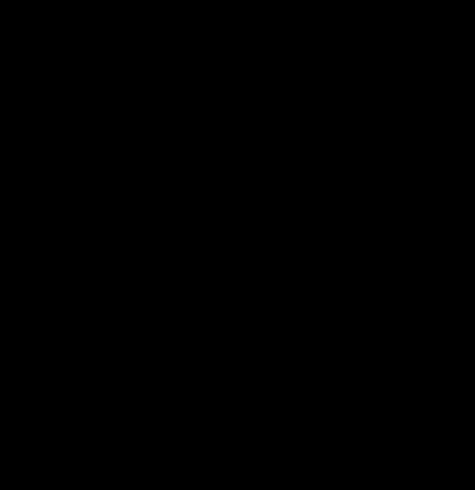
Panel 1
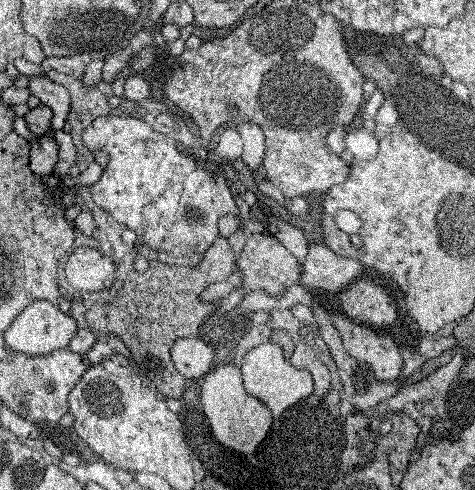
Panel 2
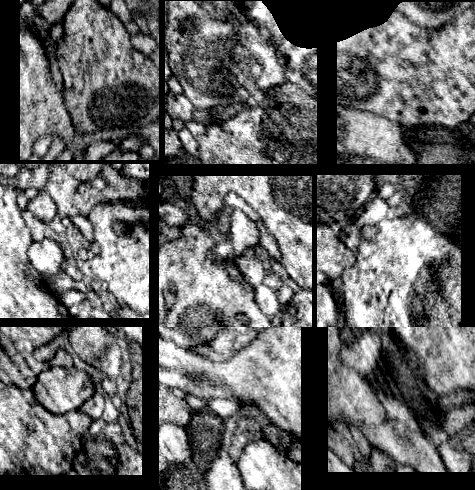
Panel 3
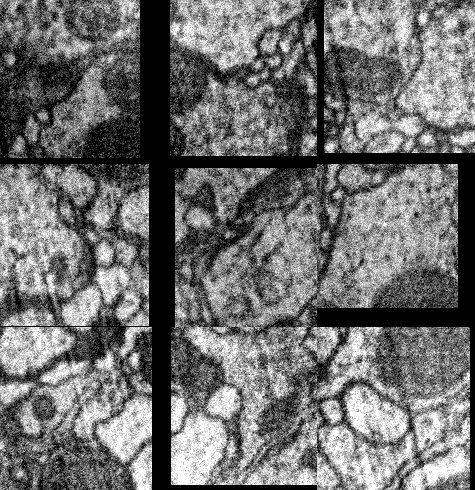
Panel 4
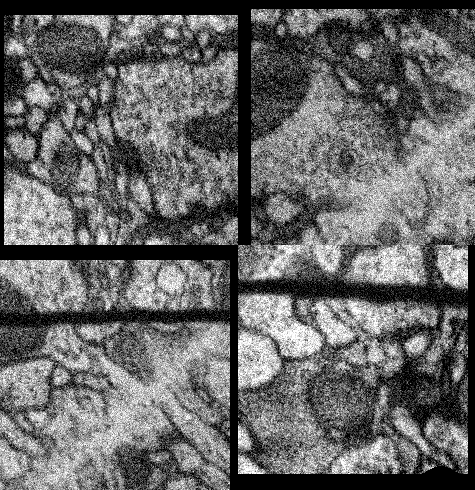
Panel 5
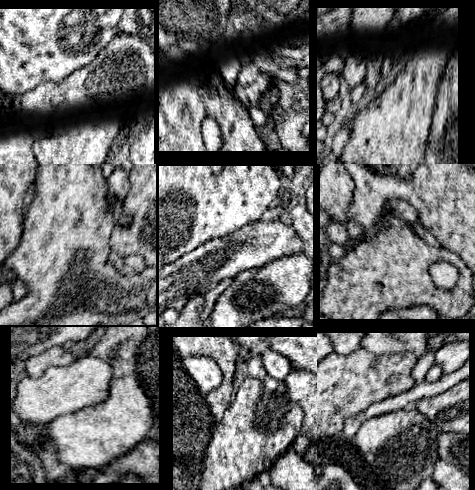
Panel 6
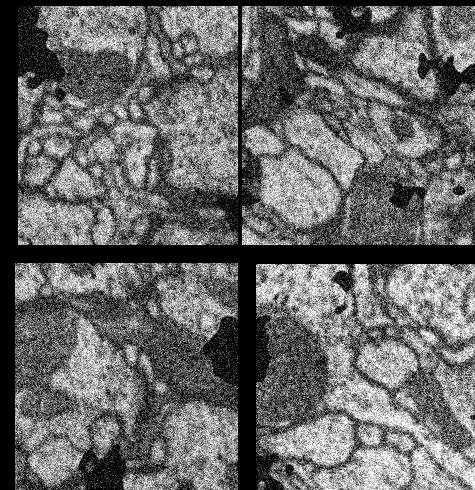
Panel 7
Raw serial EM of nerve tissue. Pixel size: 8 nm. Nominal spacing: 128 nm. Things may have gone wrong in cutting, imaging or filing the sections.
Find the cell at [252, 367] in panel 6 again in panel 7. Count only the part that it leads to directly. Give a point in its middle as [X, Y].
[402, 442]

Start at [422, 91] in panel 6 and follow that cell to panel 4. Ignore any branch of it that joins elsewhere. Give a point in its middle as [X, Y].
[414, 332]

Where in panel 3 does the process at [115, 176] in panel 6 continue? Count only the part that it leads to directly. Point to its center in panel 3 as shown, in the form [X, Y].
[267, 299]

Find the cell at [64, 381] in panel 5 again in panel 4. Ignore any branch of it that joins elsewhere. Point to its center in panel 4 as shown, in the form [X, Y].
[331, 408]

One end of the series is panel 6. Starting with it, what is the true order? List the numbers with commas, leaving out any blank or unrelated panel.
6, 3, 2, 4, 7, 5

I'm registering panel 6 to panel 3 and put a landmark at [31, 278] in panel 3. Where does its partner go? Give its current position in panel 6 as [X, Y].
[359, 212]

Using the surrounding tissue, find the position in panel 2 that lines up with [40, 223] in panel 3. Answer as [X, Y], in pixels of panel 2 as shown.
[40, 139]

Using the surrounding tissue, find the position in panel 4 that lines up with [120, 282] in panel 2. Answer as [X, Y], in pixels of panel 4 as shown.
[301, 343]

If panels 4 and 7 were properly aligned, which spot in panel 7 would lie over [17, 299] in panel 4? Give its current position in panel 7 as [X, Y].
[408, 41]

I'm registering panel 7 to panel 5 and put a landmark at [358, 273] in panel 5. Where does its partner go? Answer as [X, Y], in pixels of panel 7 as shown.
[360, 49]

